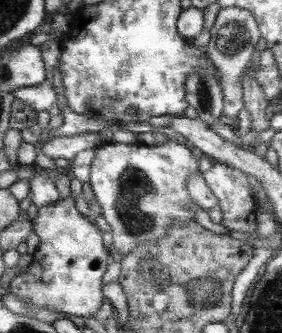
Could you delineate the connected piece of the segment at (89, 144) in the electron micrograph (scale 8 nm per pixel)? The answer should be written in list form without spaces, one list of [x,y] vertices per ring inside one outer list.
[[[84,132],[71,136],[54,136],[42,143],[41,151],[50,159],[62,158],[73,161],[79,152],[103,147],[105,143],[97,132]]]

